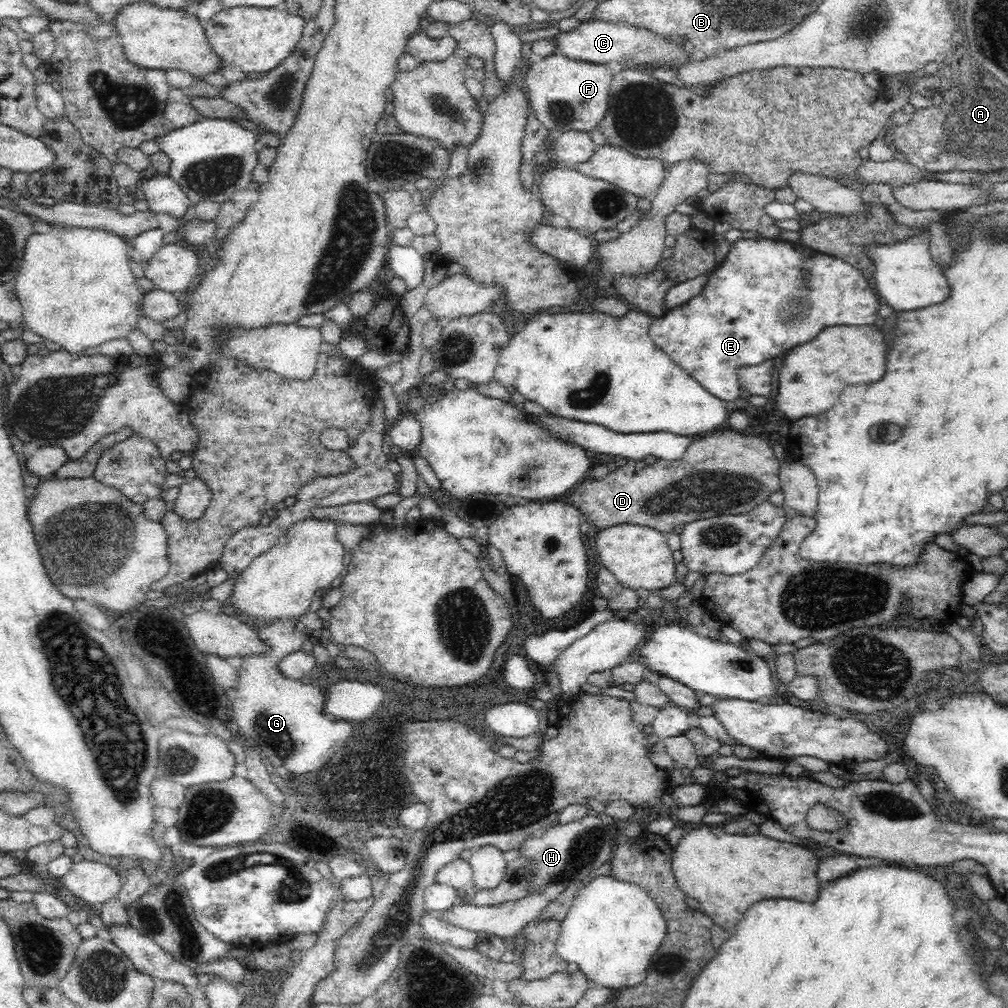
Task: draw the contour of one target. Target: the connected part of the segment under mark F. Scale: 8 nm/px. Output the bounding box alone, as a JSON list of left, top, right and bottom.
[526,53,615,142]

